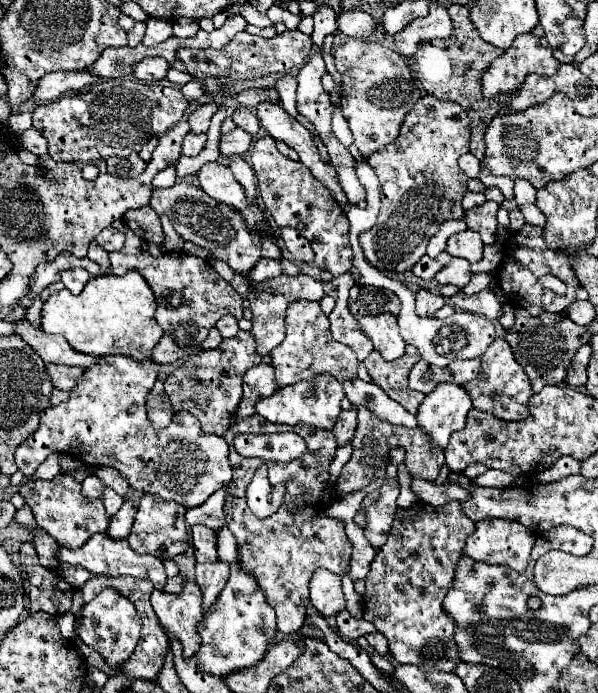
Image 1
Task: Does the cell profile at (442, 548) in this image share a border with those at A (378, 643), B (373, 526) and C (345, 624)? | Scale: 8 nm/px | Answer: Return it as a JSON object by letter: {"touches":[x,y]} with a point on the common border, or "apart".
{"A":{"touches":[386,638]},"B":{"touches":[390,529]},"C":{"touches":[371,622]}}

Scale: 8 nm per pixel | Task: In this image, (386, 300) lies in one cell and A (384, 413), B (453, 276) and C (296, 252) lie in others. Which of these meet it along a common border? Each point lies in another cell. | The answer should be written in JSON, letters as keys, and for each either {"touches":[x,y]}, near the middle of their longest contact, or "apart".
{"A":"apart","B":"apart","C":"apart"}

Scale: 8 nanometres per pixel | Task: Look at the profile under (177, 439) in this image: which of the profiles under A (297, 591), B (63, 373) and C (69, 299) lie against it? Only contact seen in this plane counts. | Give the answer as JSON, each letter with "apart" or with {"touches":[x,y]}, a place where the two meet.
{"A":{"touches":[230,461]},"B":{"touches":[79,380]},"C":{"touches":[125,355]}}

